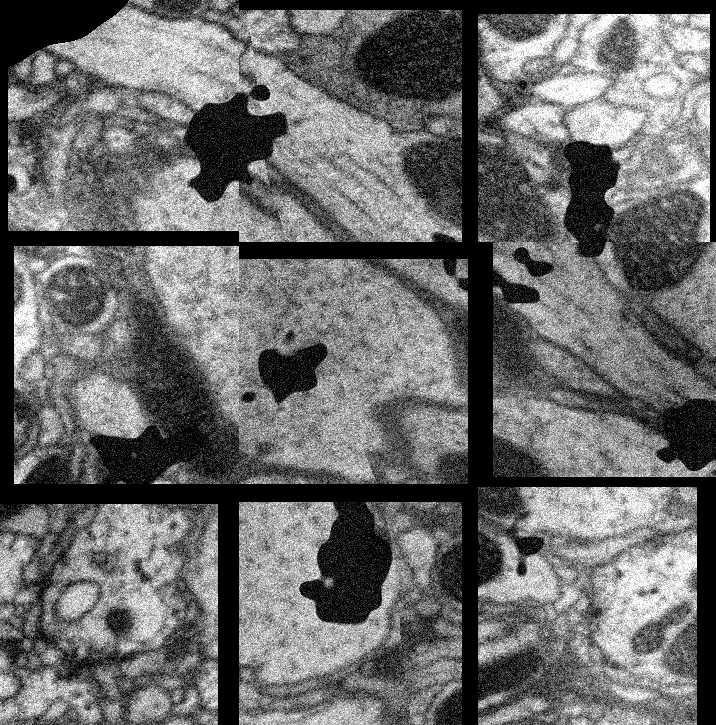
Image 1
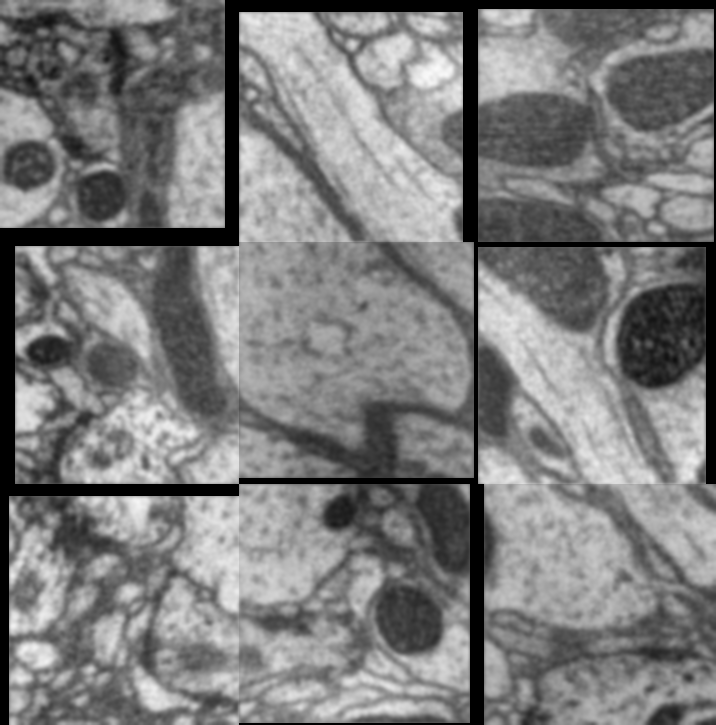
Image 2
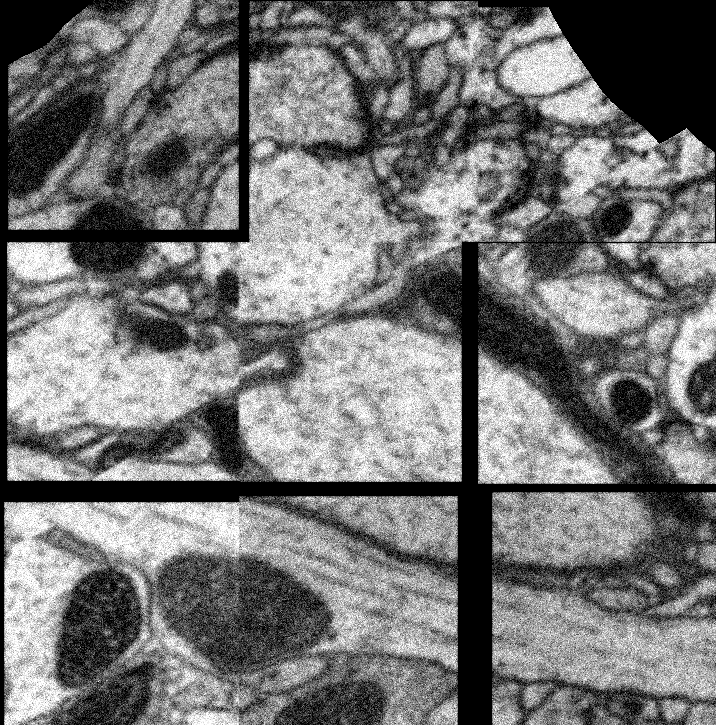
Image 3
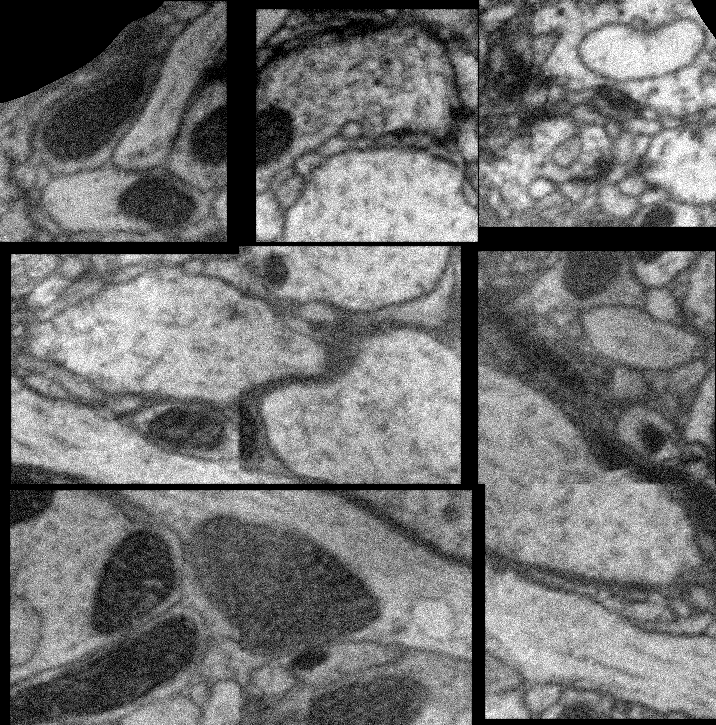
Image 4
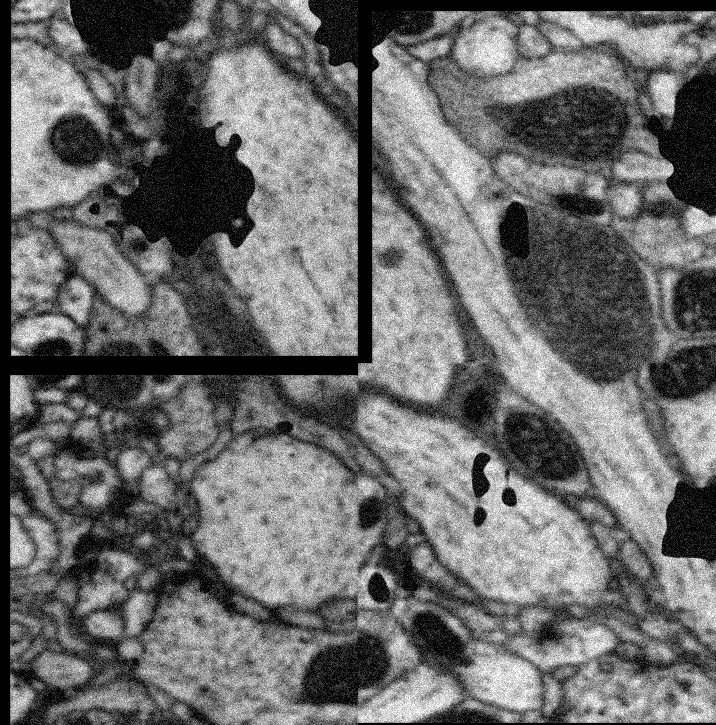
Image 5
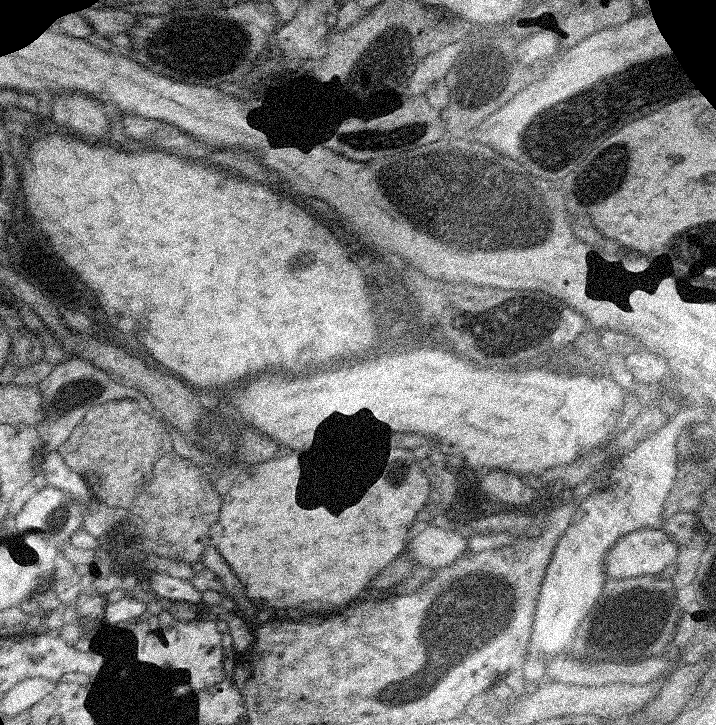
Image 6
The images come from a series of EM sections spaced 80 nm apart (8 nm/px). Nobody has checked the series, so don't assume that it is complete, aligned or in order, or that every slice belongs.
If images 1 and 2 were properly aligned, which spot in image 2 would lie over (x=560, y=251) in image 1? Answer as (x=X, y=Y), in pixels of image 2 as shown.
(x=568, y=322)

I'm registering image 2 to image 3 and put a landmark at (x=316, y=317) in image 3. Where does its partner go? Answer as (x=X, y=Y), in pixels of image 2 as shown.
(x=258, y=428)

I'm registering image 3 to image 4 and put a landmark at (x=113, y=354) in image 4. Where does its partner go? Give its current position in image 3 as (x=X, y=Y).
(x=52, y=391)

